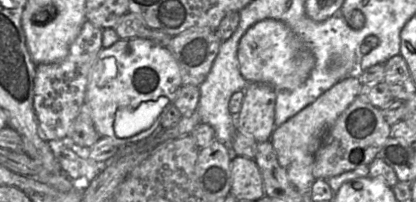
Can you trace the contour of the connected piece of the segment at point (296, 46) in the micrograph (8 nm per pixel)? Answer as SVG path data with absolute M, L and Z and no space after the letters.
M265 19L251 26L240 39L237 57L240 73L249 83L265 83L276 91L301 86L315 65L312 53L285 23L276 19Z

